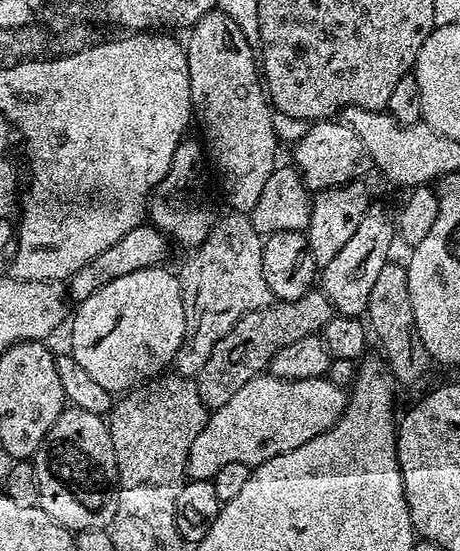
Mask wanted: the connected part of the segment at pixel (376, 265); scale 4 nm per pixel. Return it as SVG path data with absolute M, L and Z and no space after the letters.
M371 211L364 215L360 227L356 227L352 239L344 243L344 248L320 269L320 291L332 303L335 314L344 317L361 318L368 307L368 295L380 271L391 260L390 244L396 241L396 221L393 216Z

